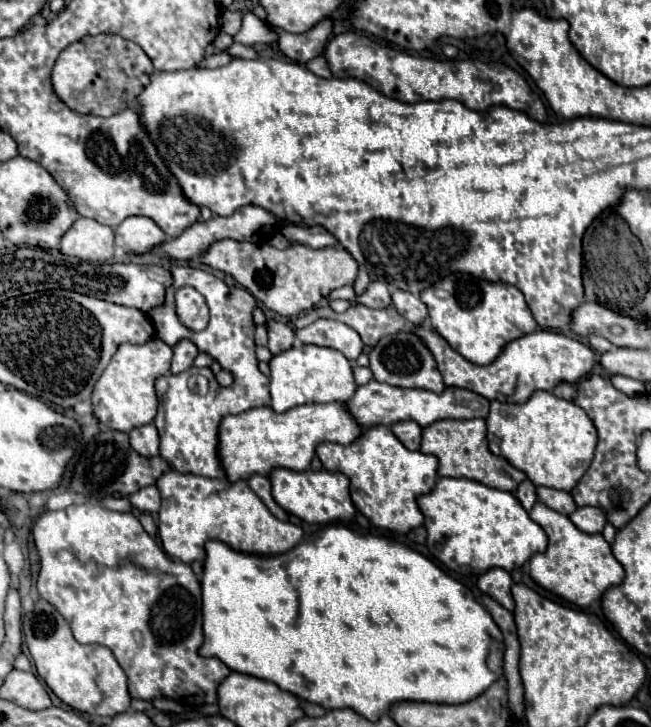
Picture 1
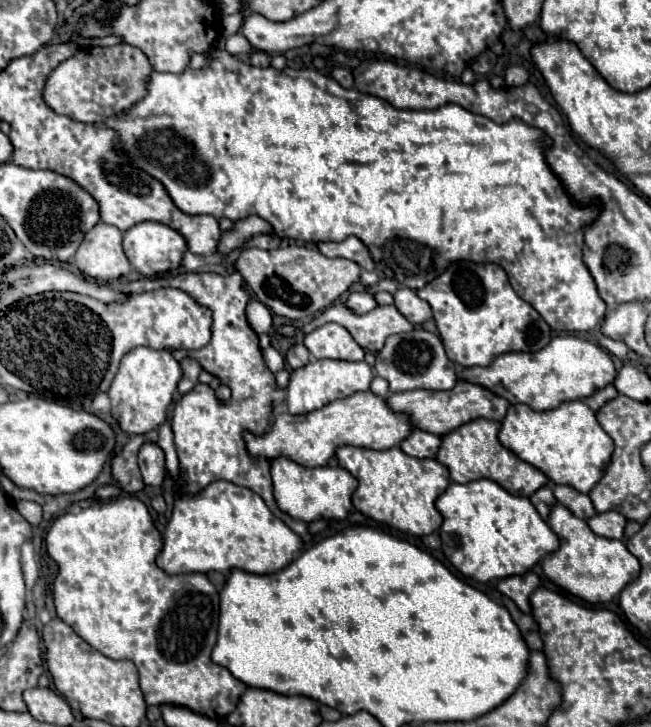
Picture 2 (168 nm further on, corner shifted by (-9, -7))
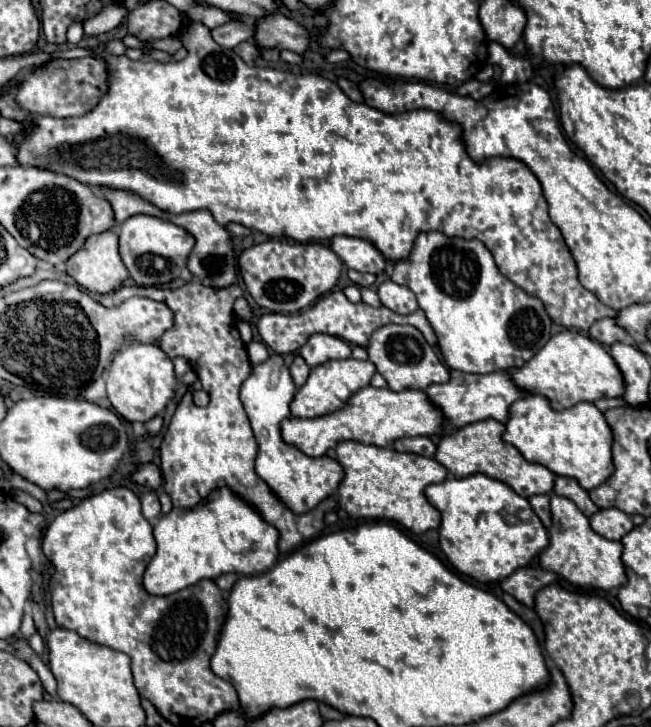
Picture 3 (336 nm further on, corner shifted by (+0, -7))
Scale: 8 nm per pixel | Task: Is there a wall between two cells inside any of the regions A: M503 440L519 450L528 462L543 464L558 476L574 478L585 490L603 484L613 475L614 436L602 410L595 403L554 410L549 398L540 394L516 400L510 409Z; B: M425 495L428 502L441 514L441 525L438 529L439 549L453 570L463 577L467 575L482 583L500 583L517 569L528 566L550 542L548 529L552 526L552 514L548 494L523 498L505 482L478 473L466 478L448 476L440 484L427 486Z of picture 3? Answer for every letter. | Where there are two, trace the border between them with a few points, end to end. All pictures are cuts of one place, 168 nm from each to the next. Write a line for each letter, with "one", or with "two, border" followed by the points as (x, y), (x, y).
A: one
B: two, border (528, 499), (532, 511), (547, 529)

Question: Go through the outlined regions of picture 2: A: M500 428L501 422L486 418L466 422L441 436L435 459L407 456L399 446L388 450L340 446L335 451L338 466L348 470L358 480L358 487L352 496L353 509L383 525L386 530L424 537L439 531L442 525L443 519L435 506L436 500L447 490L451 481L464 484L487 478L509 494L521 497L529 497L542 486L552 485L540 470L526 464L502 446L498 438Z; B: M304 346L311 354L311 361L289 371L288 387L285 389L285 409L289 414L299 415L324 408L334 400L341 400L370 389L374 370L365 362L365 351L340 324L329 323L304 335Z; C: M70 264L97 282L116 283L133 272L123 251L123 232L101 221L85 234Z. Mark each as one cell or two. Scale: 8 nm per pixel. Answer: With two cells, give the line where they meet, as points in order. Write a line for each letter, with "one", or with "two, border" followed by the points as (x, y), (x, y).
A: two, border (435, 459), (446, 469), (451, 480)
B: two, border (312, 358), (338, 359), (364, 361)
C: one

